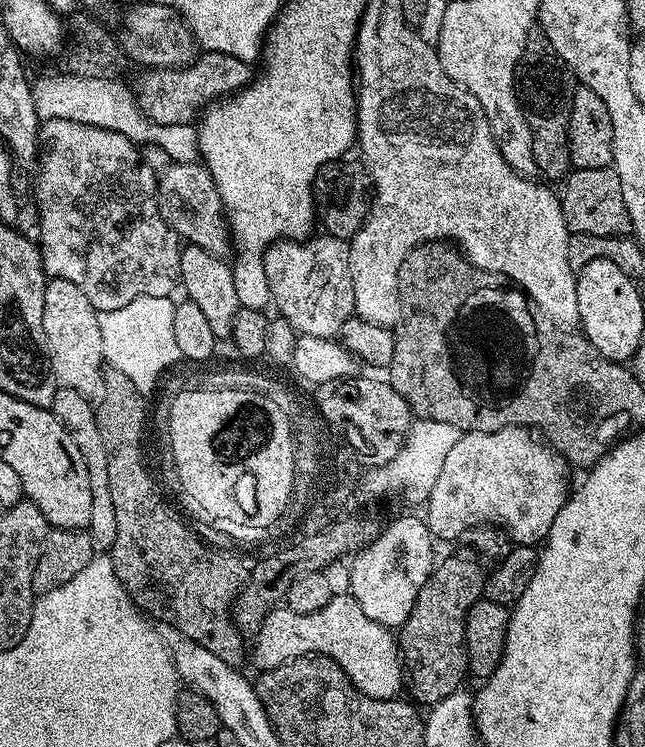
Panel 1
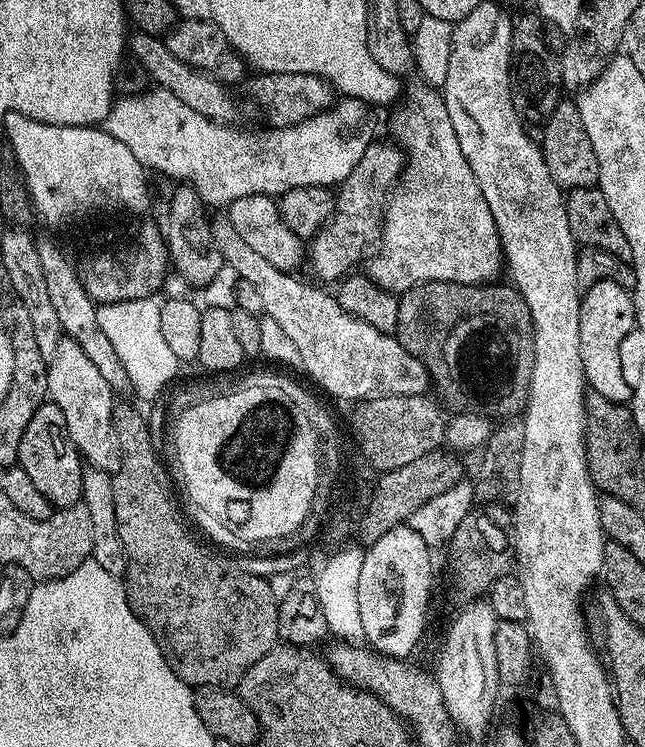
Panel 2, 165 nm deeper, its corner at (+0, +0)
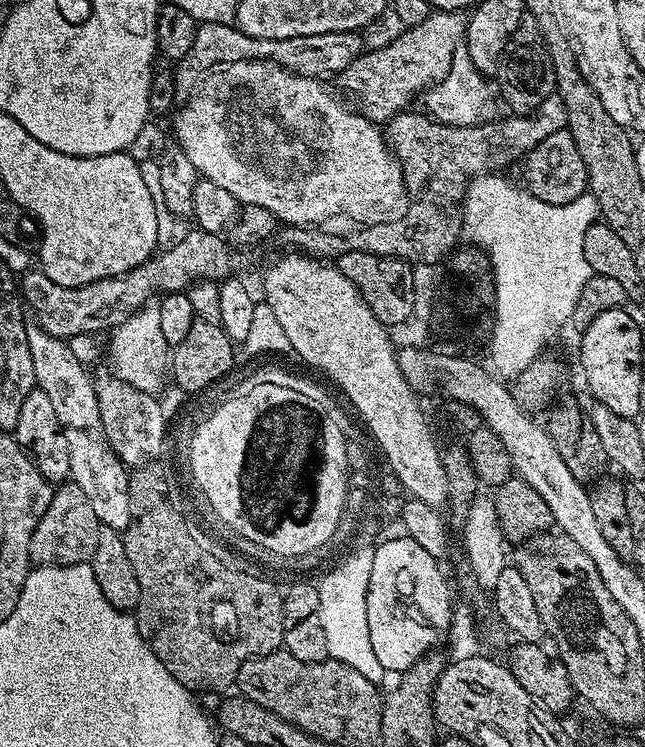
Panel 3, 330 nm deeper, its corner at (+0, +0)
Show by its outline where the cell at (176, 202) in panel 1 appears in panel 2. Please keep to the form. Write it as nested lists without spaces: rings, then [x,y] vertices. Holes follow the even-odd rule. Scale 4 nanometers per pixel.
[[[227,222],[213,223],[211,230],[225,265],[262,294],[263,315],[278,322],[290,342],[294,342],[299,363],[304,363],[308,376],[316,376],[315,387],[320,392],[328,388],[340,396],[367,400],[369,396],[423,396],[429,391],[426,366],[404,349],[395,335],[376,330],[354,313],[347,313],[331,291],[323,292],[312,284],[303,284],[299,275],[270,266],[262,254],[254,254],[254,250],[238,238],[234,226]]]

